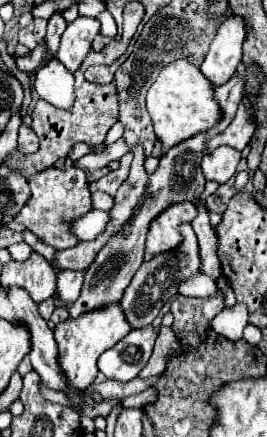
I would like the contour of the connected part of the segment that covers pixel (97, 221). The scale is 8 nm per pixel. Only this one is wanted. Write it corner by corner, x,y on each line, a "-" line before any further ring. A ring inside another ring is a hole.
92,209
82,219
72,223
72,233
78,237
78,241
90,241
96,239
106,229
108,221
110,221
108,211

